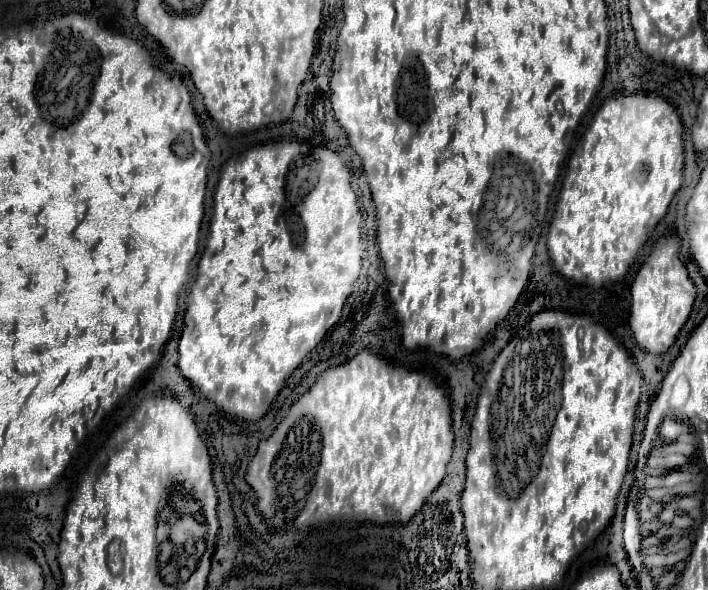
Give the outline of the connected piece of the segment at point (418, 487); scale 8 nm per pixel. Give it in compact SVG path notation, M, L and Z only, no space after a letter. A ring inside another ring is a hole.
M368 347L358 351L350 361L344 365L334 365L326 369L316 383L290 407L288 415L282 419L282 423L274 429L274 433L264 439L258 445L256 455L250 461L246 481L252 485L252 489L258 495L258 509L274 529L304 529L308 525L320 525L336 519L356 519L356 521L374 521L378 525L394 523L394 521L408 521L412 515L420 511L424 505L426 497L440 485L440 481L446 475L446 465L452 455L452 445L454 445L454 435L452 435L452 407L450 407L450 397L444 387L440 387L434 377L430 377L424 371L414 371L414 369L404 369L400 365L394 365L382 357L378 357L374 351Z

